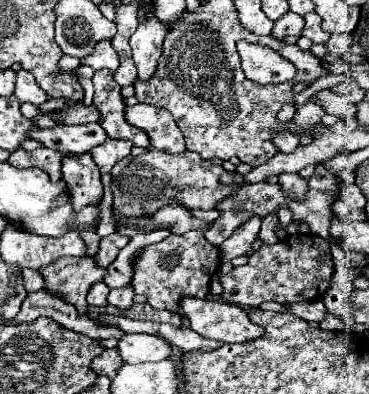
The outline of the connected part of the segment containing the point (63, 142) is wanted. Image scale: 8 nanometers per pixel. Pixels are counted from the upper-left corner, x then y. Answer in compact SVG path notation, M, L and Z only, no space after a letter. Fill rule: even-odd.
M99 123L55 125L51 129L31 129L29 139L61 153L85 153L105 141L105 131Z

